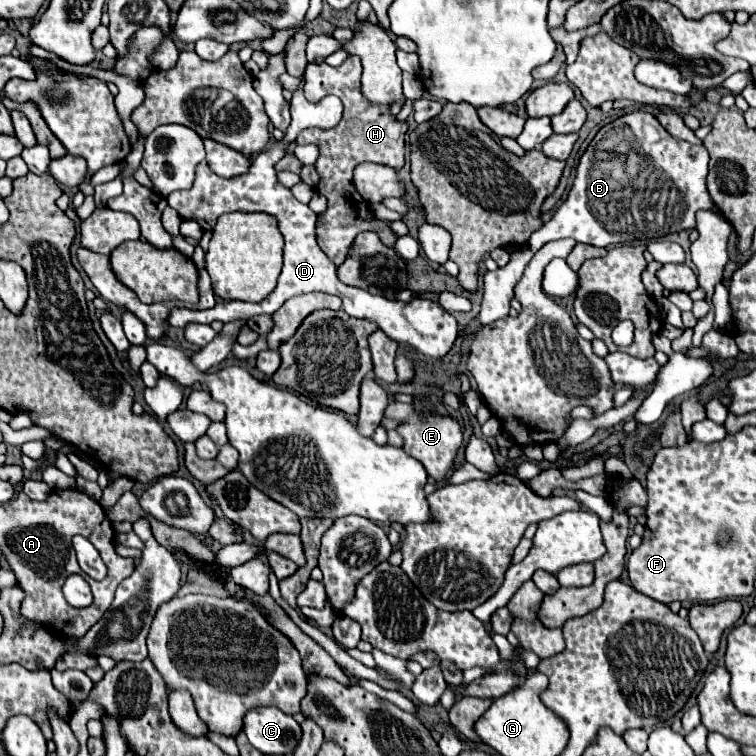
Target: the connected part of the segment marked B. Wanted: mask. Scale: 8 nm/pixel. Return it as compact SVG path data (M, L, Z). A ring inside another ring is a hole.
M648 112L624 114L614 120L614 124L602 128L580 158L578 176L566 202L528 238L526 246L510 256L508 266L484 274L480 322L492 324L508 316L510 298L514 296L514 286L522 278L524 268L532 256L552 240L574 238L576 242L606 248L618 242L650 240L686 228L692 230L696 226L696 212L714 206L706 188L708 160L706 148L704 152L694 152L692 144L670 136ZM622 140L626 140L626 162L620 166L616 144Z

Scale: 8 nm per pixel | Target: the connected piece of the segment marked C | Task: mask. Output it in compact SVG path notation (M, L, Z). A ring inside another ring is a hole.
M274 706L252 708L244 716L242 732L262 754L288 754L300 742L300 724Z

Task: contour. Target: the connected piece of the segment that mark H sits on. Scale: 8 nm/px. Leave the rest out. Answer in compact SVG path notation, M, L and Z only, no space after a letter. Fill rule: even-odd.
M350 55L338 68L328 66L326 62L318 64L308 64L304 72L304 96L308 102L320 102L328 94L336 94L342 104L344 104L344 114L338 124L332 130L320 130L320 128L306 128L298 134L298 144L316 144L320 148L320 156L316 160L316 172L320 176L316 184L316 192L326 196L328 208L318 214L316 220L316 240L318 246L328 254L328 258L340 266L350 248L354 238L360 232L372 230L380 236L380 240L388 246L394 248L398 236L390 230L388 222L382 222L374 216L370 210L368 202L358 194L354 182L352 182L352 172L360 162L374 162L374 164L384 164L394 170L404 166L404 136L408 130L406 120L398 120L396 116L390 114L390 106L382 104L372 104L364 98L361 88L362 65L361 60L356 55Z

